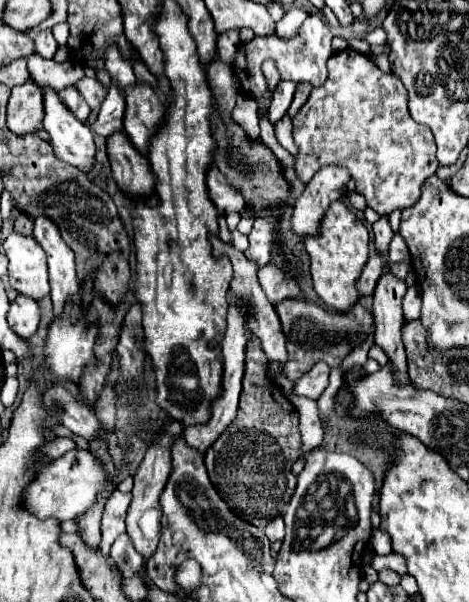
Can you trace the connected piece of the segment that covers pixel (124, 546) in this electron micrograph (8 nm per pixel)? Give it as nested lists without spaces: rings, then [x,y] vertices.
[[[121,534],[113,542],[111,558],[117,562],[124,577],[133,577],[135,573],[139,572],[143,564],[143,557],[135,550],[135,546],[127,534]]]

